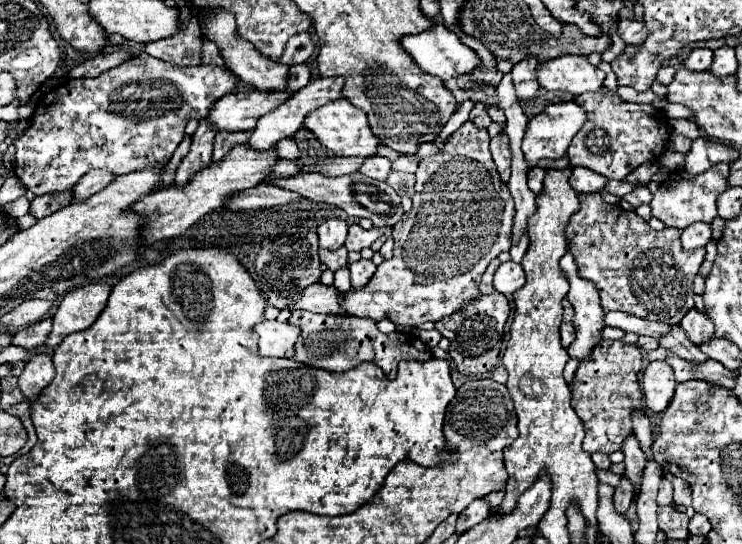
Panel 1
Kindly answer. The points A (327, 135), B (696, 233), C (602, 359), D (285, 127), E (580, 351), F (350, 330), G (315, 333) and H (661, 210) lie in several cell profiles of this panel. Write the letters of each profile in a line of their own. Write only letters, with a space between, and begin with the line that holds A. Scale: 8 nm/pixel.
A
B
C
D
E
F G
H

